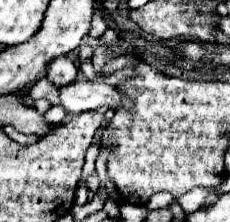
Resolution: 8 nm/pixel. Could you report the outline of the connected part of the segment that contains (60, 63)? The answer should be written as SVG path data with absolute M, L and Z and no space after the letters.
M63 56L63 58L55 58L53 64L49 64L49 74L47 74L47 80L61 88L61 86L69 86L69 82L75 82L77 78L77 68L73 64L73 60L69 56Z

